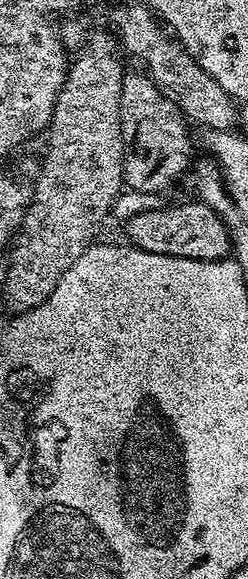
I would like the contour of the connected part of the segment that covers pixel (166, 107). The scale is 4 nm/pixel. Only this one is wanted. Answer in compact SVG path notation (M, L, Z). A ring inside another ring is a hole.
M126 74L123 97L119 97L119 121L125 142L124 186L133 191L153 195L165 191L181 174L191 167L193 139L189 136L190 124L182 114L176 100L157 86L148 74Z

